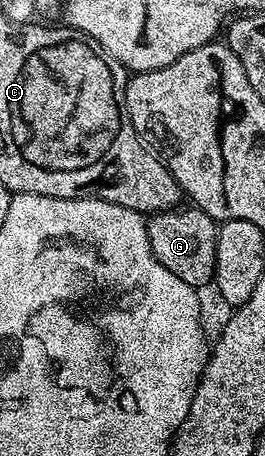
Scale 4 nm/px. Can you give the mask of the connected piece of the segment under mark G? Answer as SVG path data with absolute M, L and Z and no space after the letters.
M196 208L160 211L148 219L147 236L151 252L167 272L175 272L183 284L194 288L210 285L215 272L215 248L217 247L217 219L207 216L207 212Z

